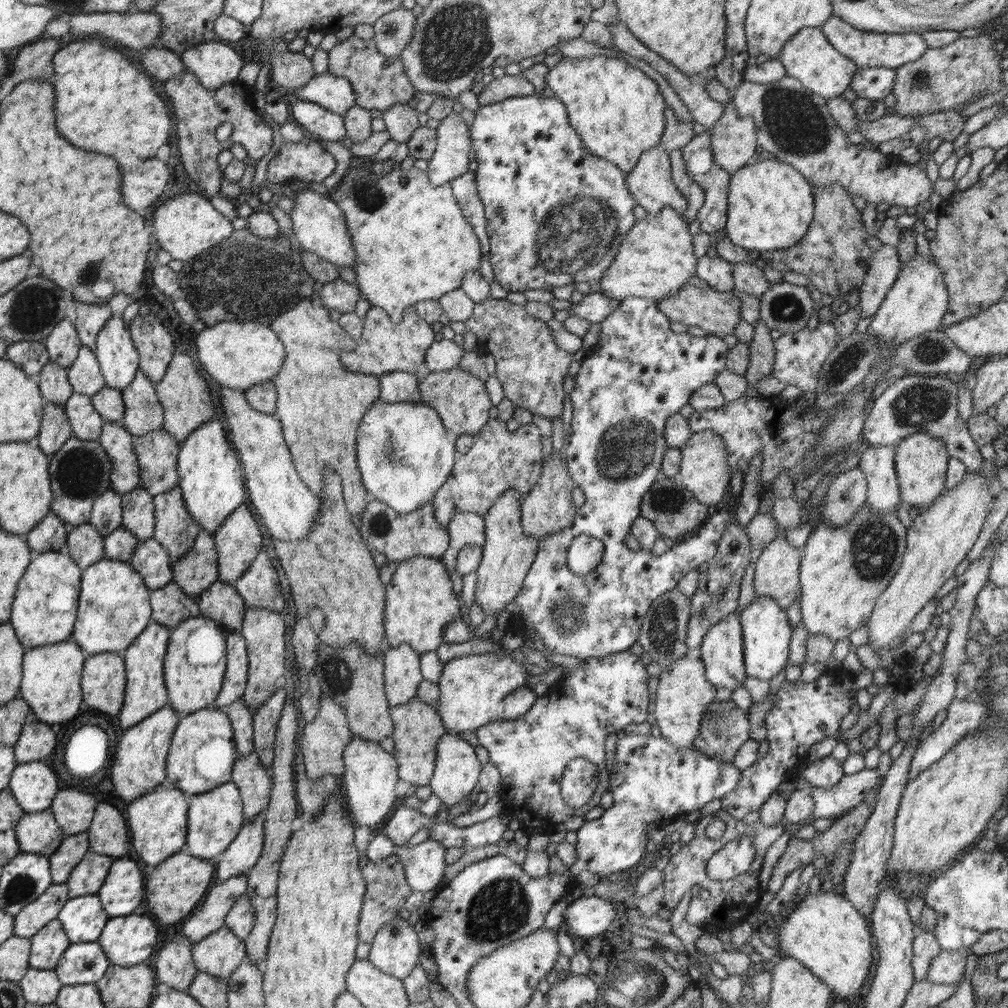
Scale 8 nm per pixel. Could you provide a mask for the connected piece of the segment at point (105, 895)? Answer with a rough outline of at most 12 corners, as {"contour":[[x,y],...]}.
{"contour":[[134,856],[114,858],[97,892],[108,916],[144,902]]}

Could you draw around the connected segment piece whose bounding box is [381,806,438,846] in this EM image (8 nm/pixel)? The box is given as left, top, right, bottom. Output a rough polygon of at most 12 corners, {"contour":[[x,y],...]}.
{"contour":[[400,806],[381,832],[402,846],[418,831],[436,823],[419,809]]}

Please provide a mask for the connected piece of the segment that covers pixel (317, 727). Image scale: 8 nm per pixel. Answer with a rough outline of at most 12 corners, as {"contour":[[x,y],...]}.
{"contour":[[322,697],[298,747],[316,780],[344,774],[353,732],[344,709]]}

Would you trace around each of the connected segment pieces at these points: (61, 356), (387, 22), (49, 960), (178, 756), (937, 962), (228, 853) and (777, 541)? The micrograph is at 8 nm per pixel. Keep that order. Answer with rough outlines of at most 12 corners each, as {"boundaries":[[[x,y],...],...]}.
{"boundaries":[[[69,319],[44,340],[49,362],[68,368],[81,340]],[[402,6],[373,24],[380,54],[399,58],[416,16]],[[57,918],[31,936],[29,968],[52,970],[72,944]],[[225,709],[182,715],[166,759],[165,783],[188,797],[216,788],[194,770],[212,738],[233,740]],[[942,949],[925,980],[957,984],[971,949]],[[264,810],[215,864],[215,883],[247,874],[263,849]],[[785,538],[761,550],[756,597],[787,611],[801,598],[802,556]]]}

